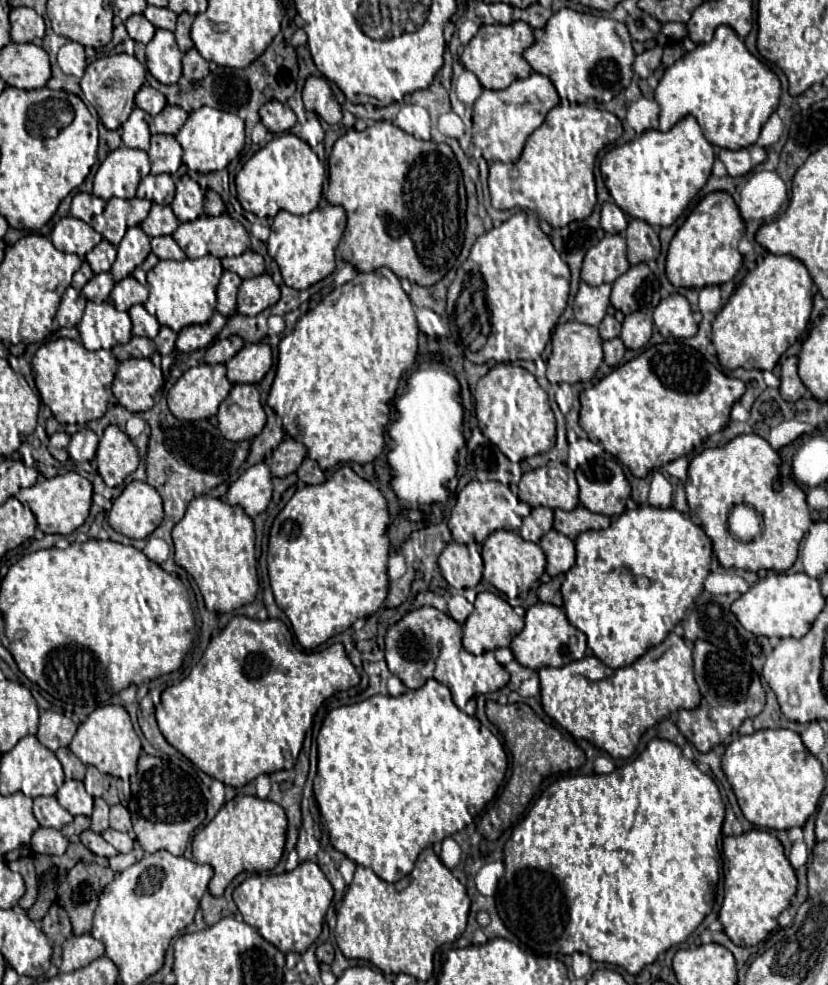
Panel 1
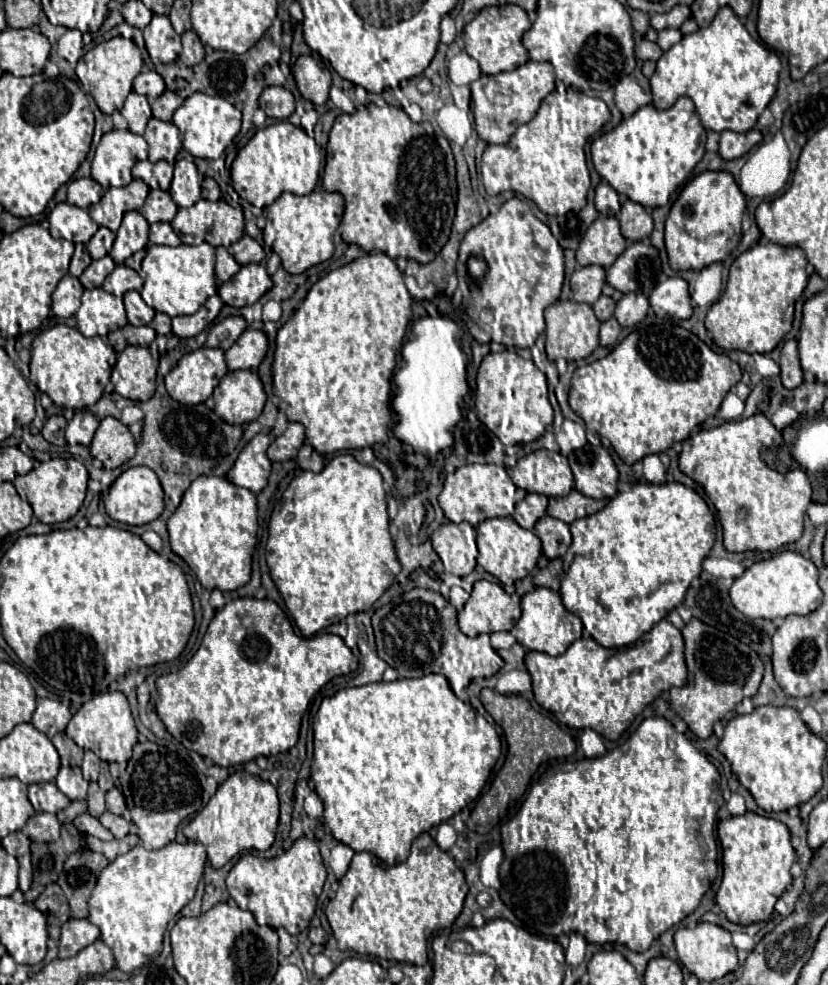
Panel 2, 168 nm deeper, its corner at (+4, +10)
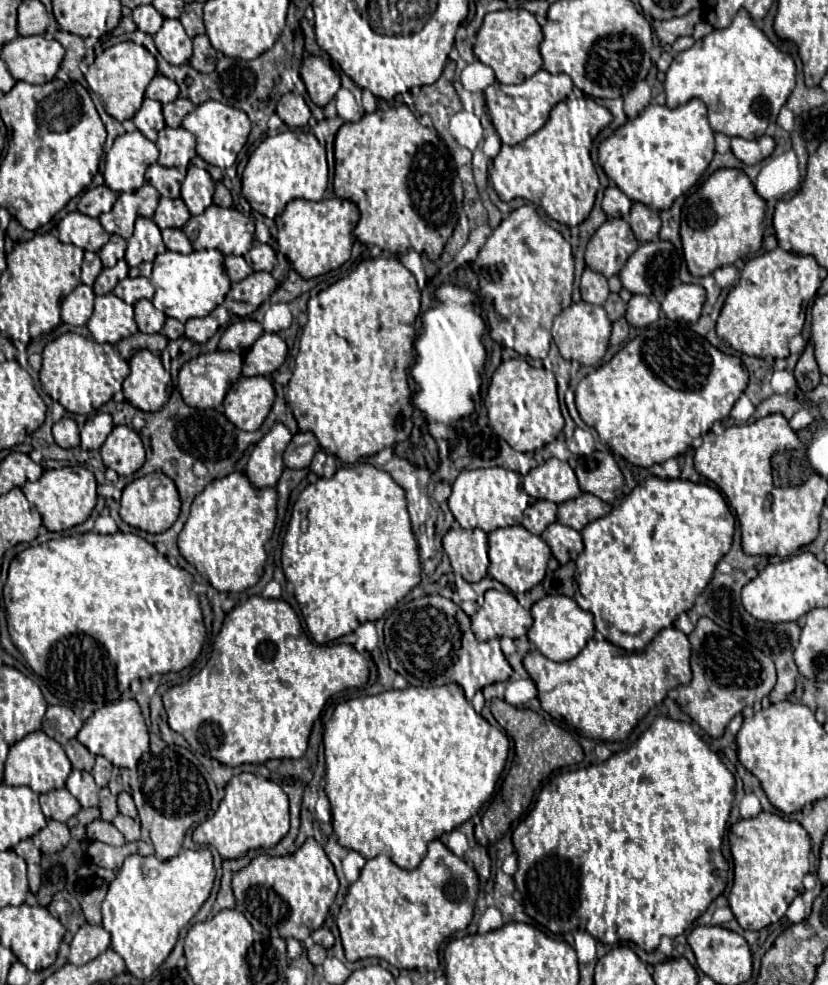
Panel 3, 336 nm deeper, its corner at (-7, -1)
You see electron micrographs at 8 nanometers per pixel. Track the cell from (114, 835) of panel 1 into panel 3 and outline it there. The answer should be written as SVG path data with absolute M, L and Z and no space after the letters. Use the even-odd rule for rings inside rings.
M118 814L118 816L114 818L112 824L114 824L122 834L124 834L126 842L138 842L138 840L140 840L140 824L138 824L136 820Z

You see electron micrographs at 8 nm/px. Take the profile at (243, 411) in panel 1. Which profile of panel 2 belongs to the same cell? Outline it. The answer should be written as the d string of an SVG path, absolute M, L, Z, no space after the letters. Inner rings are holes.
M229 371L213 391L215 413L231 425L255 421L265 405L263 383L253 371Z

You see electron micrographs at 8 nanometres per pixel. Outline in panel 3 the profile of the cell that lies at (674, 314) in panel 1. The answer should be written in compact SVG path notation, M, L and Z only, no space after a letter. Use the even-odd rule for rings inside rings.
M680 284L668 290L662 302L662 310L668 320L684 320L688 324L694 324L700 318L704 300L706 300L706 292L702 286Z

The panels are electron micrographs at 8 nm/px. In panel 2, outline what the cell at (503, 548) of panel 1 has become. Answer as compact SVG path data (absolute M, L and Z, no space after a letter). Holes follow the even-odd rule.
M513 517L485 519L477 527L477 547L479 547L477 563L495 579L499 579L505 587L513 587L515 581L527 577L535 569L537 559L541 555L539 537L533 531L519 527Z

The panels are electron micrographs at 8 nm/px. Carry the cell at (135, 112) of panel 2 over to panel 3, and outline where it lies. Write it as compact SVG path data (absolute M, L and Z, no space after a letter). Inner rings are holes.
M146 98L142 102L142 108L136 112L136 116L132 118L132 122L136 124L136 128L152 142L156 142L156 134L158 130L164 128L164 118L162 118L162 106L156 100Z

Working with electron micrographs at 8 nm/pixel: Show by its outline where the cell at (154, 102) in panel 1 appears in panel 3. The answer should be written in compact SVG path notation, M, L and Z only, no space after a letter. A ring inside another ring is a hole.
M156 74L146 88L146 98L158 100L160 104L168 104L178 98L178 86L174 80L170 80L162 74Z

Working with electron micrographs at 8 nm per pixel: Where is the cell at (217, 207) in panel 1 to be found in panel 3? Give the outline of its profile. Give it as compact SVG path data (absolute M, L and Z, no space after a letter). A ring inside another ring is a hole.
M218 182L218 184L216 184L214 204L216 204L216 206L224 206L224 208L230 208L230 204L232 204L232 196L230 196L228 188L226 188L222 182Z

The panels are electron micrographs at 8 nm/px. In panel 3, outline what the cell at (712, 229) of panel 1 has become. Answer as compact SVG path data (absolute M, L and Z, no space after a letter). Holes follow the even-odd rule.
M716 170L700 188L688 194L682 206L682 248L688 272L708 276L716 268L730 266L738 258L756 252L762 244L762 222L766 202L756 194L750 178L742 170Z

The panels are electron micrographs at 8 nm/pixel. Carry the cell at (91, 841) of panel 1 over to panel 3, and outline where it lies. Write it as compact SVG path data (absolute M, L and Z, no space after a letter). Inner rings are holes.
M104 820L90 822L86 826L86 834L88 834L88 840L98 840L98 842L104 842L110 846L124 846L126 844L124 836L110 822L104 822Z

